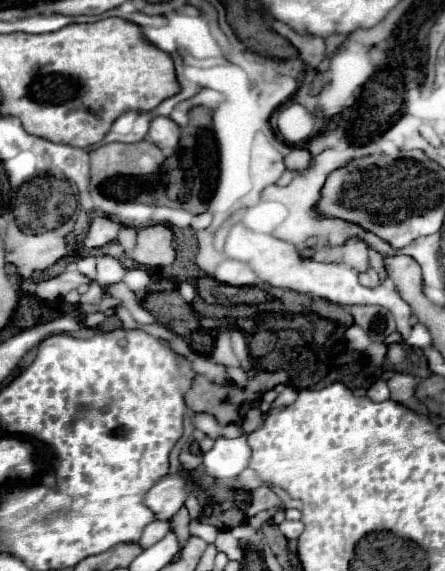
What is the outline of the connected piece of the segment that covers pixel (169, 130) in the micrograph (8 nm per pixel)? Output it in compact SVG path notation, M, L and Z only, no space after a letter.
M156 116L150 120L148 140L152 140L158 148L176 148L180 140L180 128L166 116Z

